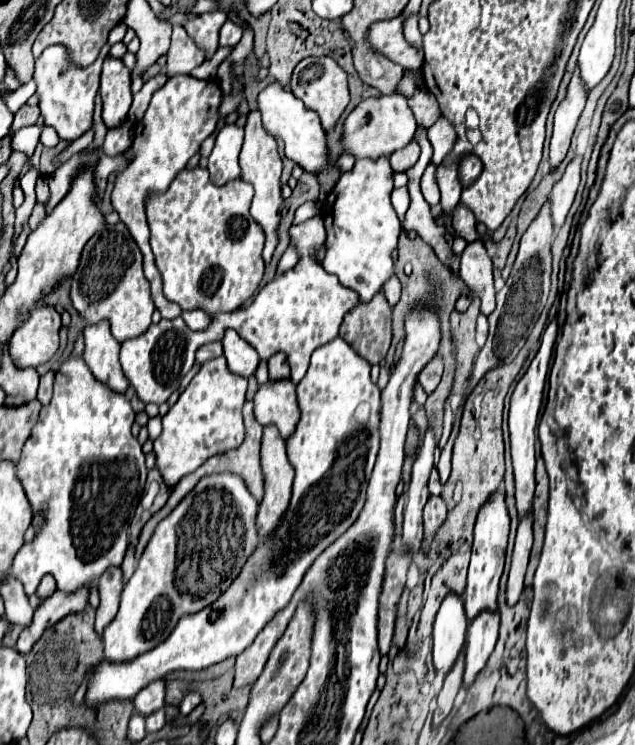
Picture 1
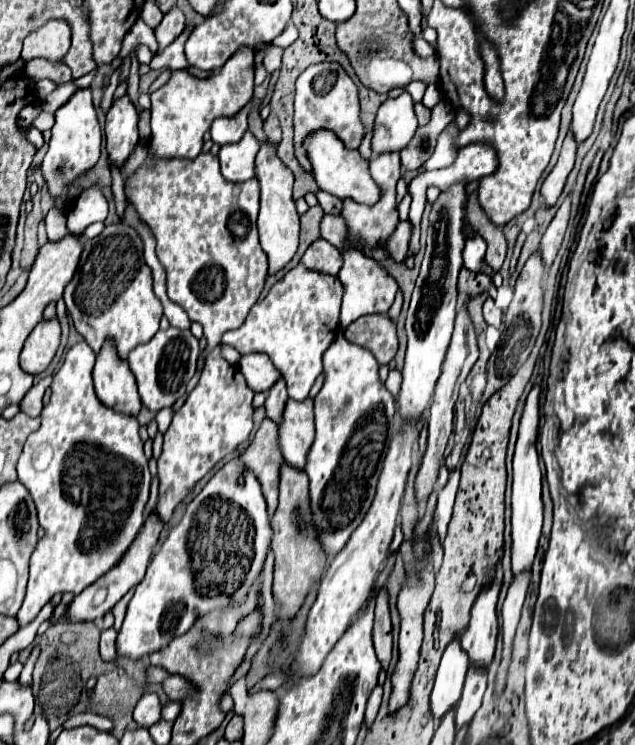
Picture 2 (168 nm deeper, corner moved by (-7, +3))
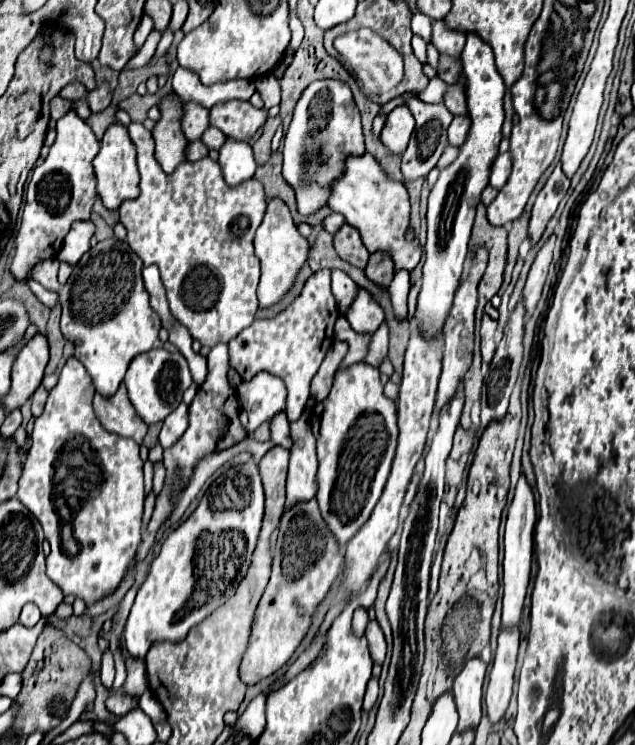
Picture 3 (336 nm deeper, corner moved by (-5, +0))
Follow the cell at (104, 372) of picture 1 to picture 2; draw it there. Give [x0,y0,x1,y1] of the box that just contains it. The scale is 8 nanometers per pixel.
[94,342,142,416]

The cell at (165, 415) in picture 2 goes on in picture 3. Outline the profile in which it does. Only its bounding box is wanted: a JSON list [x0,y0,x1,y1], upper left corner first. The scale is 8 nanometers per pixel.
[158,403,188,449]

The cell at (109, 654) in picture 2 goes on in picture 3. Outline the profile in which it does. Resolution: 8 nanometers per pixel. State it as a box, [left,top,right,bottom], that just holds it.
[100,649,116,687]

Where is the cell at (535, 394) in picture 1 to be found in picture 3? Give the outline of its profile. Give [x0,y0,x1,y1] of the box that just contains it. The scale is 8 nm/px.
[502,473,536,625]

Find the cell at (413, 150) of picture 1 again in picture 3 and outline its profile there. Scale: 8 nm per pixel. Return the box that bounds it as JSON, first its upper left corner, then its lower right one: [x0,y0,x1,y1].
[402,93,452,181]

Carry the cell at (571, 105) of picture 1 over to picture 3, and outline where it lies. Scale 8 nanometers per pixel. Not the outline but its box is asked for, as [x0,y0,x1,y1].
[530,163,570,243]

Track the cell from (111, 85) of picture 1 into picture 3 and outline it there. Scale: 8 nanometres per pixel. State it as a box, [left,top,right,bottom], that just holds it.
[94,123,138,209]

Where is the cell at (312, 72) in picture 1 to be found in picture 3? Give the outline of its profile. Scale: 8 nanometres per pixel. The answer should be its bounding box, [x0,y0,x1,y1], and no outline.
[282,79,366,215]

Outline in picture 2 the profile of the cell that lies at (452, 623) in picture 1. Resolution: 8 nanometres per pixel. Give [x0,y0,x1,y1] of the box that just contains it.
[430,640,468,724]

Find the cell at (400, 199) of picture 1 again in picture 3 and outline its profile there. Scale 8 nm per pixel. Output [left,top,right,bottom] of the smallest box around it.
[328,153,422,271]

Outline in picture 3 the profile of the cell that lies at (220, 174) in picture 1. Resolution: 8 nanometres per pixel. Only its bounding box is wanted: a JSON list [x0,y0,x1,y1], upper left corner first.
[218,139,256,187]

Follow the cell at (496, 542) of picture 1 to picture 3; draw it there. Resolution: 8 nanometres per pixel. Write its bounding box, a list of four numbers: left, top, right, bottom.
[454,657,486,729]

